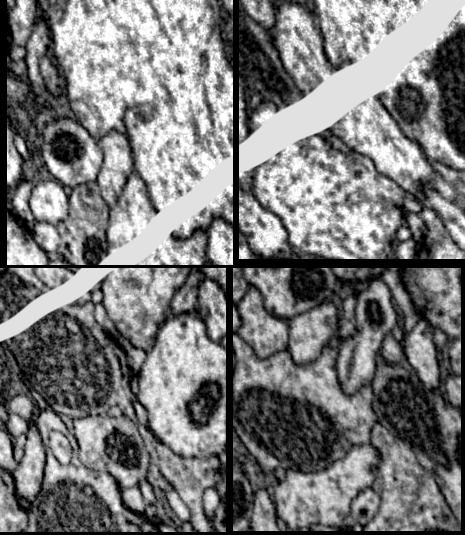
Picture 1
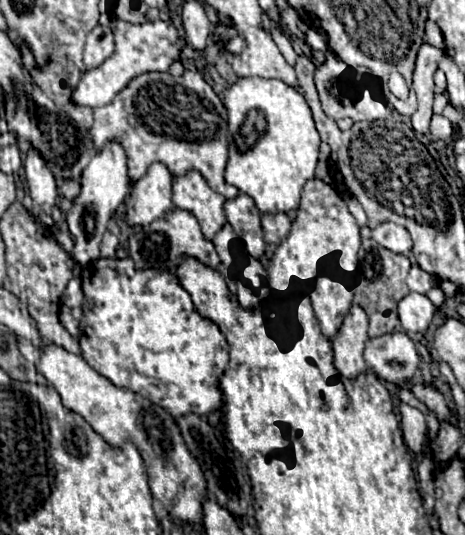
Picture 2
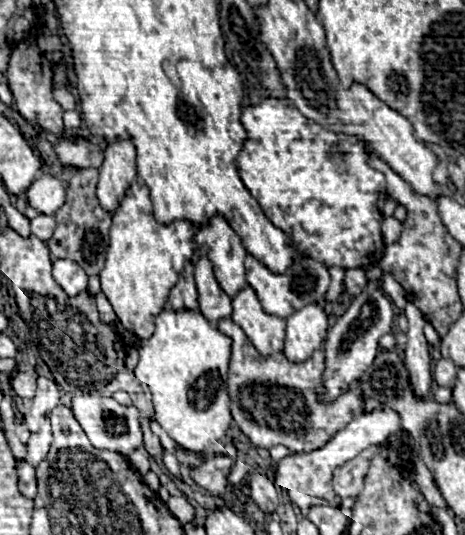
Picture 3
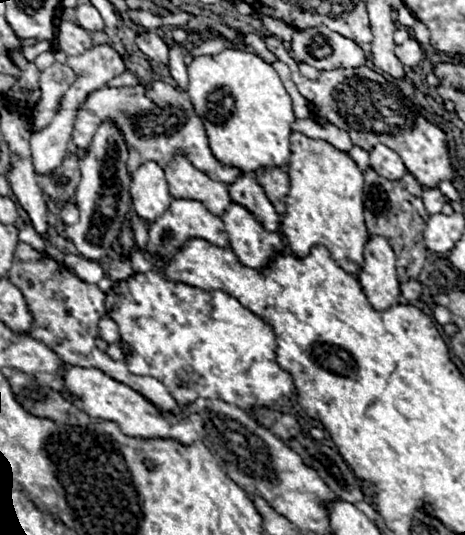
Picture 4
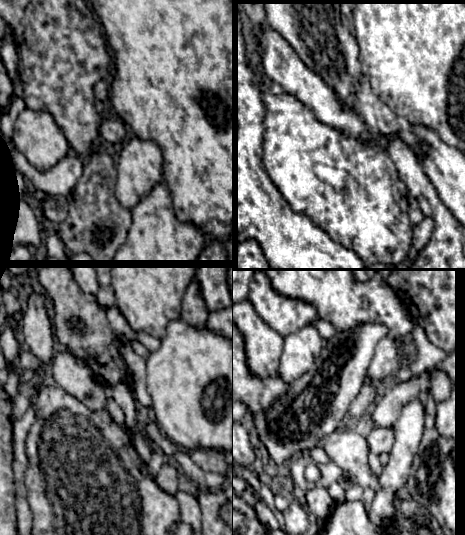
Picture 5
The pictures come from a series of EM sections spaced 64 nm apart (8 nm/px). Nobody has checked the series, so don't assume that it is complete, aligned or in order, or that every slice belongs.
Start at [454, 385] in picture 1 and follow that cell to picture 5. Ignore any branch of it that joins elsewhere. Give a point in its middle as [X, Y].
[441, 386]

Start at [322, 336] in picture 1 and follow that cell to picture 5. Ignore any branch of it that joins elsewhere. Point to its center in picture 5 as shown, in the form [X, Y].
[300, 350]

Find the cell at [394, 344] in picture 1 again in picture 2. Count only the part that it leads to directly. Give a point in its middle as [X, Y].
[68, 188]

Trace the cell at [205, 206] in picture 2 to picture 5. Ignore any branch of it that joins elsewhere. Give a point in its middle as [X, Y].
[263, 345]

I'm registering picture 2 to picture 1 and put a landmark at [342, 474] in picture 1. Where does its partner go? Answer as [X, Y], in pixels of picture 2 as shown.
[120, 74]

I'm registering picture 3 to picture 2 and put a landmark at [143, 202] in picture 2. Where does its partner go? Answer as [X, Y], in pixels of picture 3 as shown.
[315, 320]

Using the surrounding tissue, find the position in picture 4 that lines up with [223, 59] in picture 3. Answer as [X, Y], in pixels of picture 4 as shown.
[325, 424]

